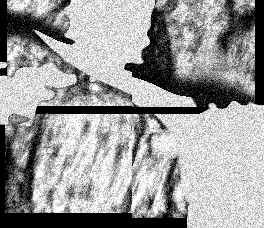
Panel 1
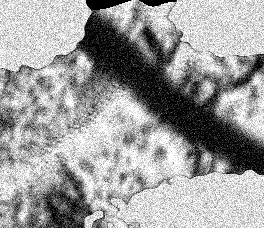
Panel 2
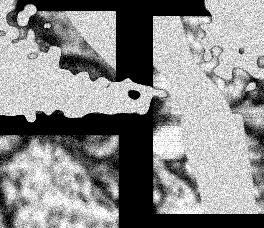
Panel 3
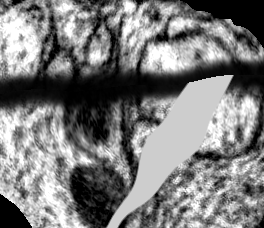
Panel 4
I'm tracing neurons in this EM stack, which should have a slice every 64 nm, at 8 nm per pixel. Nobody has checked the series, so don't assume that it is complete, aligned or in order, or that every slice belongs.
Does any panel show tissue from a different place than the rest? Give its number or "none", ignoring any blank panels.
none

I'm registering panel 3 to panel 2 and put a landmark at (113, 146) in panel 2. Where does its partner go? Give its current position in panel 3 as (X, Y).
(51, 192)

